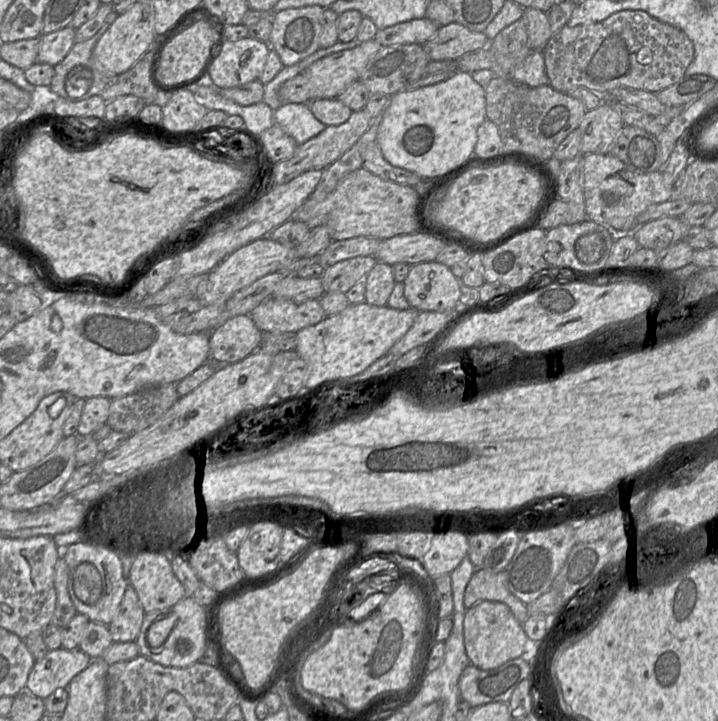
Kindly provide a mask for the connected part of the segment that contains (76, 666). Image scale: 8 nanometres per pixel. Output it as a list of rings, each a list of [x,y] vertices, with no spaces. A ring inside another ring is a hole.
[[[80,649],[49,650],[43,659],[35,661],[25,691],[45,699],[56,689],[67,688],[73,677],[86,669],[91,662],[89,655]]]

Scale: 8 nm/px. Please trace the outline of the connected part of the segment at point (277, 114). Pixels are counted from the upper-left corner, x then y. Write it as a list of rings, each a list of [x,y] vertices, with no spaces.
[[[309,103],[282,104],[274,111],[274,124],[291,136],[297,145],[315,137],[326,128],[313,115]]]

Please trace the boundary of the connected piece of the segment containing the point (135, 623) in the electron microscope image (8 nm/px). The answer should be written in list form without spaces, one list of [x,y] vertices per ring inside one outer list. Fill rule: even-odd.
[[[128,585],[118,613],[108,625],[113,642],[136,641],[145,614],[135,589]]]

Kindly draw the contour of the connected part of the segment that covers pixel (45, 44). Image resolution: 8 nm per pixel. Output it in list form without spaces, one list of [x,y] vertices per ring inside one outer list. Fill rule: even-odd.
[[[67,26],[63,29],[41,35],[37,62],[52,66],[60,63],[75,43],[76,30]]]

